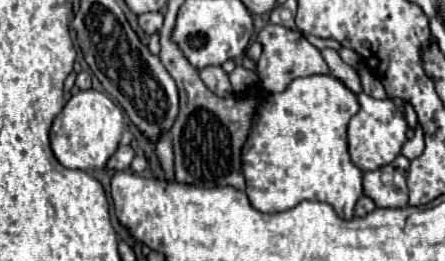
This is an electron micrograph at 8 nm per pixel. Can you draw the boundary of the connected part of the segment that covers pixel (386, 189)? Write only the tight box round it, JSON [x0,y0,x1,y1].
[363,155,409,207]

